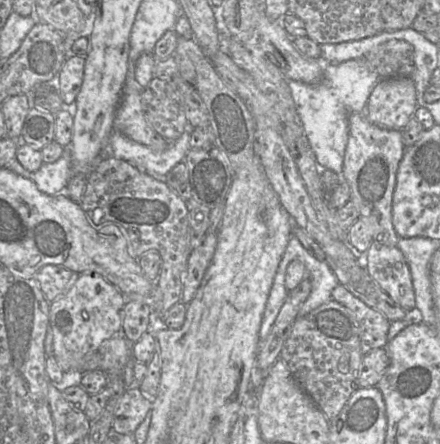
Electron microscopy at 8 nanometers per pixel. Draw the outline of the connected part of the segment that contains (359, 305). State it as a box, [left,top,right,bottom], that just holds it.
[331,284,390,355]

